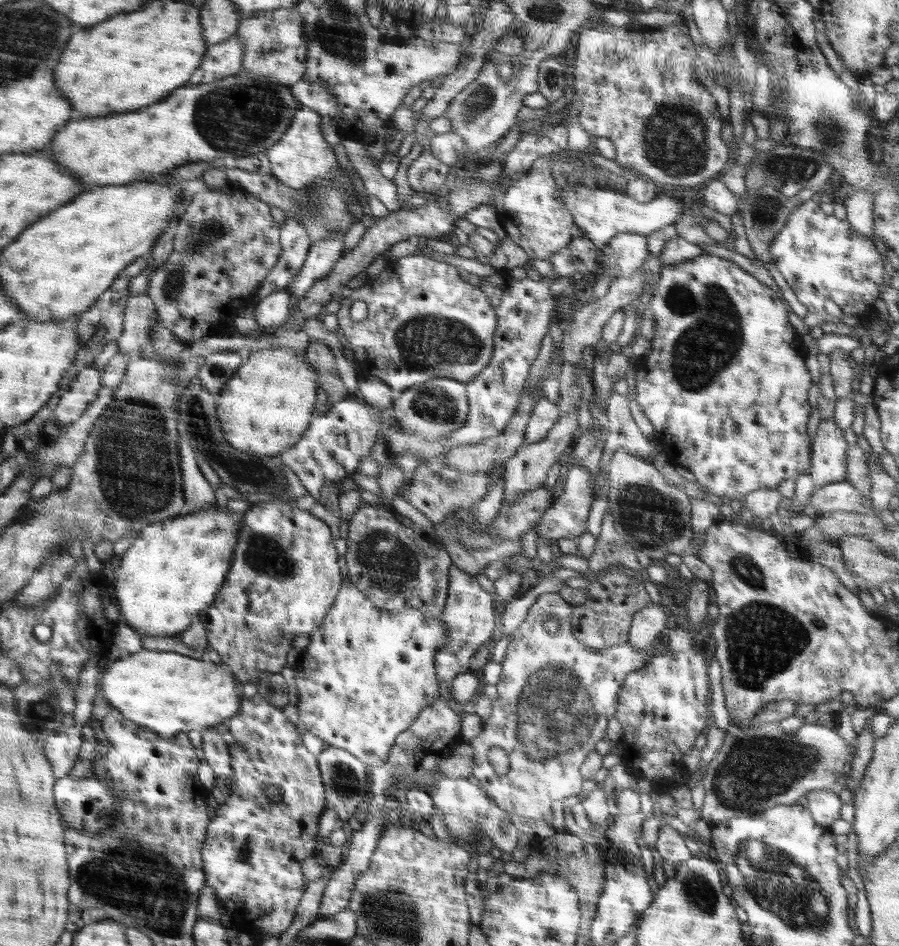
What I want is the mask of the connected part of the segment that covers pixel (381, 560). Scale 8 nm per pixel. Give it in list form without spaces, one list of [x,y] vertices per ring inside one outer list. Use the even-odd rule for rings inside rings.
[[[367,498],[362,506],[353,514],[348,527],[345,553],[348,578],[360,589],[378,608],[390,612],[400,612],[404,609],[417,609],[425,616],[436,618],[443,613],[447,596],[450,568],[453,564],[450,555],[434,534],[428,534],[406,516],[400,516],[394,510],[389,511],[377,506]]]

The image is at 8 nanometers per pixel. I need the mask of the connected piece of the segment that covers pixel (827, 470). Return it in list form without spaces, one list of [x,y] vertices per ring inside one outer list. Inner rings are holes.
[[[834,416],[818,425],[812,442],[810,474],[815,485],[824,485],[847,478],[848,444]]]

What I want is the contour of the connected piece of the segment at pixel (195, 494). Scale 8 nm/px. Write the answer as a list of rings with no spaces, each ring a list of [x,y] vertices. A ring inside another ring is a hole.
[[[180,438],[180,442],[178,442],[178,453],[180,453],[184,501],[185,505],[188,504],[188,510],[183,509],[179,515],[196,514],[202,510],[207,510],[208,506],[221,501],[221,496],[214,494],[212,486],[204,478],[194,458],[194,450],[184,438]]]

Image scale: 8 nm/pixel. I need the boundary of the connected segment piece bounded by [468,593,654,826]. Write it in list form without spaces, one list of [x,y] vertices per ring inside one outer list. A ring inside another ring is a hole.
[[[542,593],[536,599],[536,602],[528,609],[528,614],[522,624],[511,634],[511,641],[507,646],[504,660],[501,662],[502,674],[500,680],[497,682],[498,698],[493,701],[493,710],[491,718],[486,722],[483,721],[483,728],[480,735],[468,744],[474,748],[474,762],[475,766],[472,770],[473,779],[479,782],[479,788],[494,801],[502,810],[508,814],[518,814],[523,816],[526,820],[544,820],[549,826],[554,826],[554,815],[552,812],[552,802],[554,800],[563,800],[569,796],[578,795],[581,793],[583,779],[580,773],[581,767],[587,755],[595,751],[596,743],[600,740],[606,740],[608,721],[615,716],[617,710],[618,695],[620,694],[620,687],[624,684],[624,679],[628,673],[642,668],[643,663],[650,659],[650,655],[654,652],[654,644],[646,650],[634,647],[632,643],[624,643],[611,646],[604,650],[596,650],[595,648],[588,648],[582,644],[571,632],[572,622],[572,606],[567,603],[557,593]],[[547,619],[556,620],[559,624],[559,630],[556,634],[551,635],[544,628],[544,621]]]

